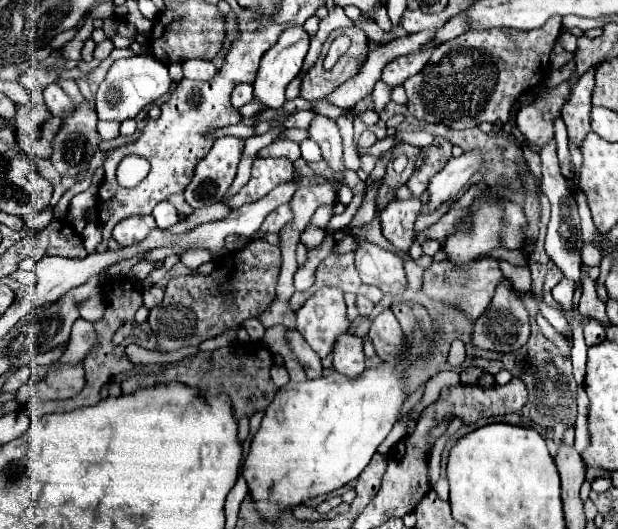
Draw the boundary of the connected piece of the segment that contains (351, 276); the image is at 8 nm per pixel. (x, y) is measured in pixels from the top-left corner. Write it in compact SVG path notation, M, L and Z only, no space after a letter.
M346 253L346 255L330 255L326 257L320 265L318 265L318 271L316 271L316 283L306 291L296 291L292 295L292 301L290 301L290 307L294 311L298 311L304 301L320 287L340 287L342 291L346 293L358 293L358 295L364 295L368 297L372 303L378 303L382 301L382 291L380 289L374 289L374 287L368 287L360 281L358 277L358 271L354 267L354 255L352 253Z

